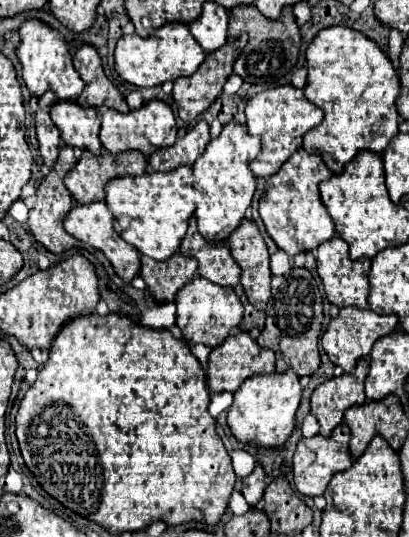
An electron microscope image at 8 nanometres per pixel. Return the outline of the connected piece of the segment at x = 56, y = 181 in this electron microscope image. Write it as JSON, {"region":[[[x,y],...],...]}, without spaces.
{"region":[[[61,146],[59,158],[57,158],[55,166],[51,168],[51,172],[43,178],[43,182],[41,182],[39,188],[37,188],[37,192],[35,192],[33,196],[25,198],[25,204],[27,204],[27,208],[29,208],[29,220],[27,220],[29,230],[33,232],[33,236],[35,236],[47,250],[51,250],[51,252],[55,252],[55,254],[61,254],[61,252],[65,252],[65,250],[69,250],[69,248],[73,248],[73,246],[79,246],[79,242],[77,242],[71,234],[67,234],[65,228],[63,228],[63,216],[65,216],[65,212],[73,206],[73,198],[71,198],[69,190],[63,186],[63,176],[75,166],[75,162],[77,162],[77,158],[75,158],[75,148],[71,148],[71,146]]]}

